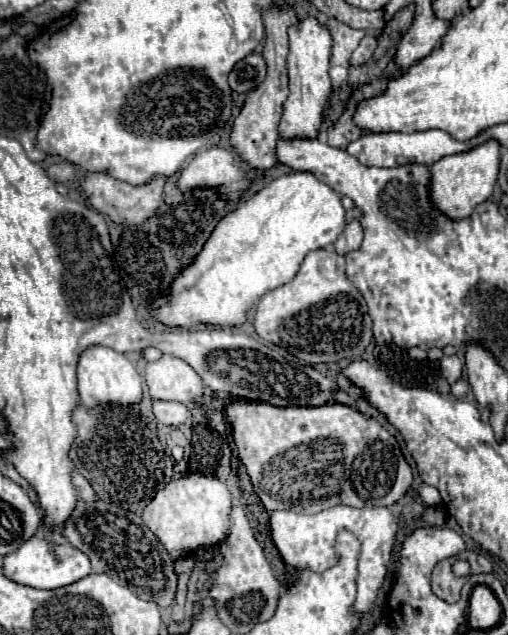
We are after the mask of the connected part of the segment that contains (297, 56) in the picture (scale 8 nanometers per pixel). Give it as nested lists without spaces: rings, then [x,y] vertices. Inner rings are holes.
[[[306,16],[298,24],[290,26],[288,36],[290,36],[290,52],[286,66],[290,78],[290,86],[288,86],[290,94],[284,102],[278,132],[286,134],[286,138],[314,138],[318,136],[322,124],[322,110],[332,90],[332,80],[330,80],[332,34],[324,22],[320,22],[314,16]]]

